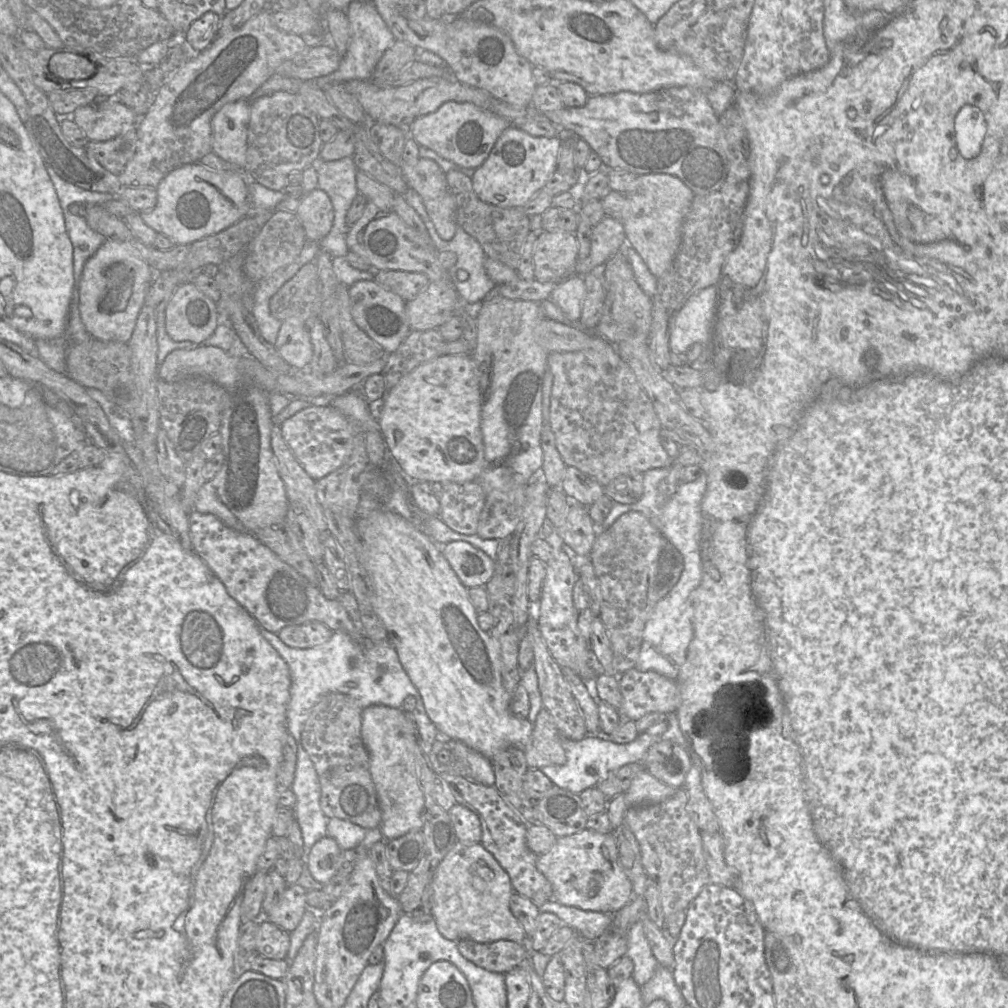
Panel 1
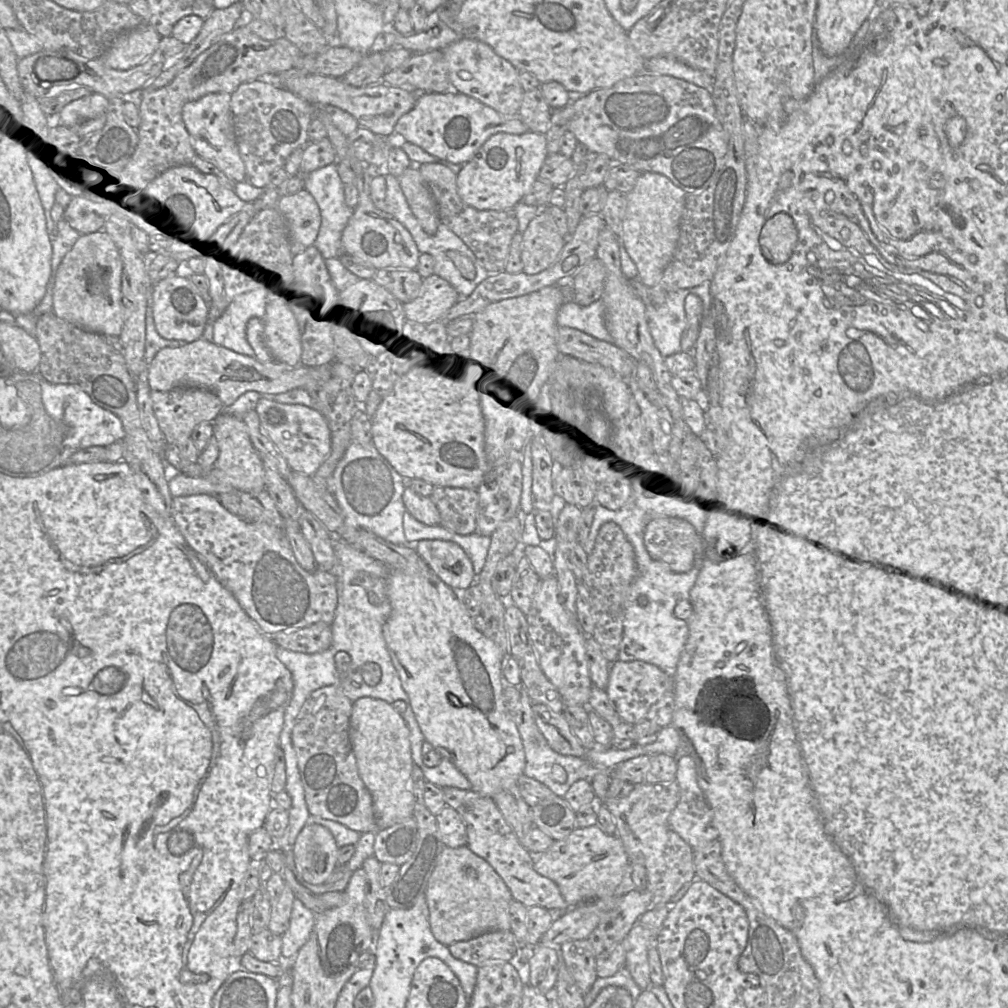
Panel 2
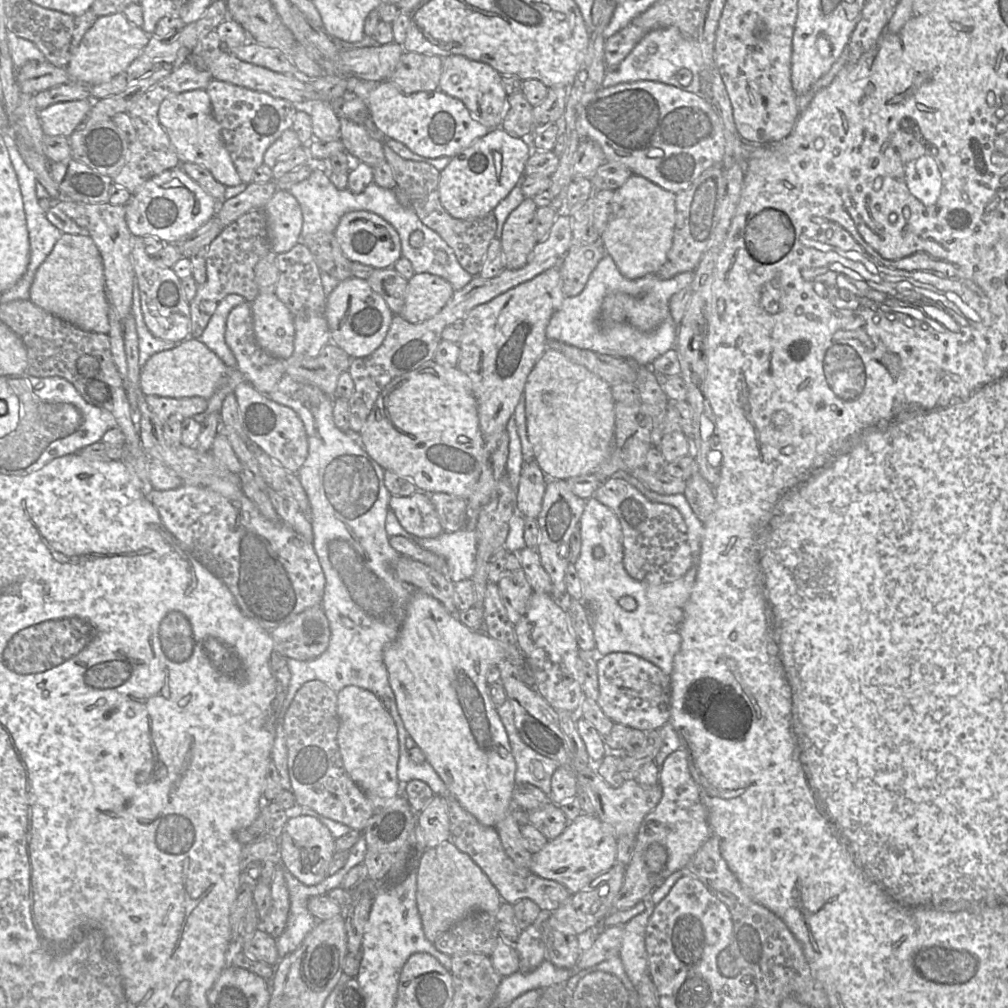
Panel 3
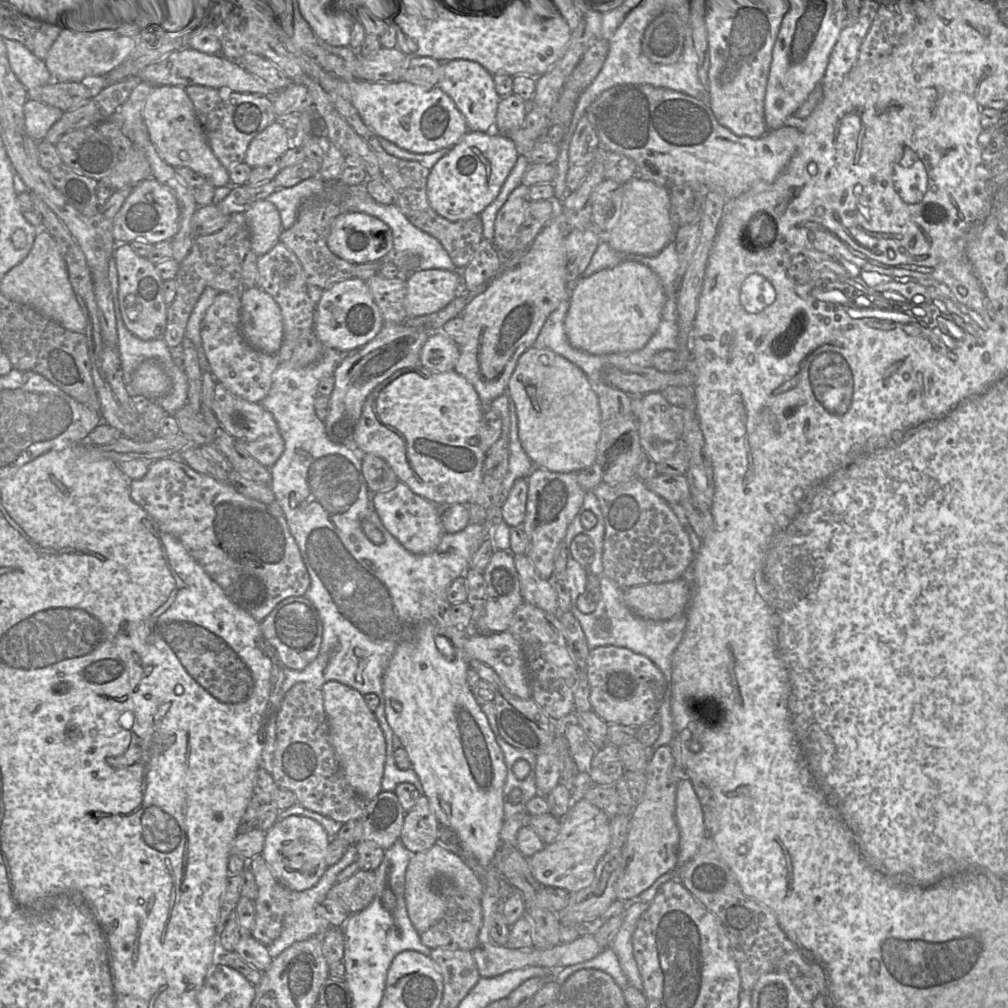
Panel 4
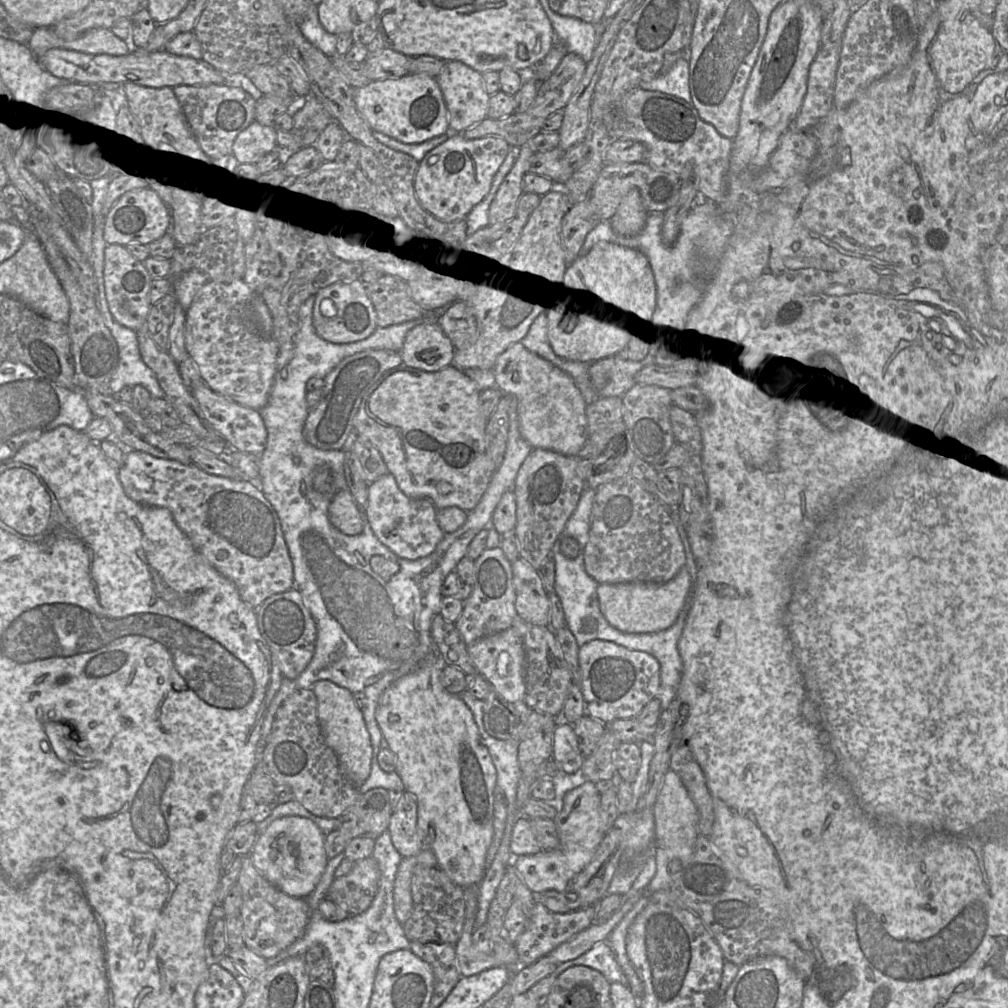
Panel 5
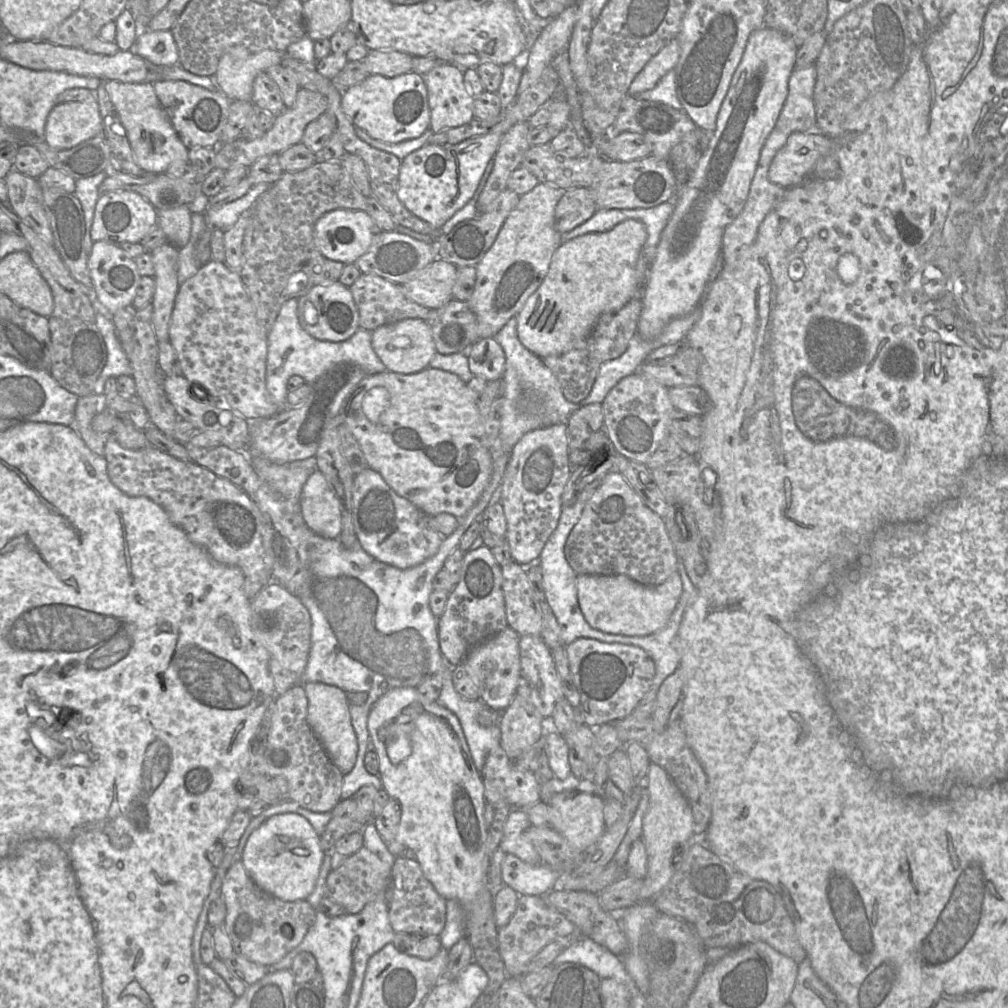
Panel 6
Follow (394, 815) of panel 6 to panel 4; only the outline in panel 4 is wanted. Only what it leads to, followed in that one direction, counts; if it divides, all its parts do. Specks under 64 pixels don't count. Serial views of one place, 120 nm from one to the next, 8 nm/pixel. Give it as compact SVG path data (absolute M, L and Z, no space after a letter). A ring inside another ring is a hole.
M421 794L415 806L406 812L400 841L412 854L428 850L437 843L439 827L427 797Z

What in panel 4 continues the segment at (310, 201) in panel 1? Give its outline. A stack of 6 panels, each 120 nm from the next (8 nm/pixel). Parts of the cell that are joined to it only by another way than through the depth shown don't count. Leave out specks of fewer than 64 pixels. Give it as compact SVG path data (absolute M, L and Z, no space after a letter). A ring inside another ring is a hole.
M264 199L255 202L244 214L251 235L251 250L258 255L266 254L280 242L284 230L278 209Z

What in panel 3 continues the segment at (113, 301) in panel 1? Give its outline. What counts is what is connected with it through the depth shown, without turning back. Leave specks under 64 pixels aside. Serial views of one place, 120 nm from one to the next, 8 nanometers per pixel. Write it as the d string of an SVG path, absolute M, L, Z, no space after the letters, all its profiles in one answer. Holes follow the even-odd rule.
M63 234L36 271L28 300L84 331L108 334L109 303L106 298L103 263L92 238Z

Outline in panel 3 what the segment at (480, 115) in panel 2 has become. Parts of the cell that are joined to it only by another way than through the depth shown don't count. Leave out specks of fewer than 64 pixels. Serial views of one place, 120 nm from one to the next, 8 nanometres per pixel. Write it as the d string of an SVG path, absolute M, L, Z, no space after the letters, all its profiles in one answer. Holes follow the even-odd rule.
M356 77L347 78L348 93L365 102L374 127L386 138L401 142L420 156L452 157L492 130L473 119L462 101L440 90L406 94L390 81L366 82Z

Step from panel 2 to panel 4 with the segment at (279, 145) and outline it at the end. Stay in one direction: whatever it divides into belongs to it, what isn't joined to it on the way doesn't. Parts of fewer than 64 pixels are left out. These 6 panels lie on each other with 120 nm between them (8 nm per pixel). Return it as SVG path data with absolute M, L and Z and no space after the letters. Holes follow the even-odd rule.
M190 85L185 88L185 91L193 103L209 146L226 168L244 162L252 139L278 120L271 97L268 96L238 93L228 88L210 88L201 85Z

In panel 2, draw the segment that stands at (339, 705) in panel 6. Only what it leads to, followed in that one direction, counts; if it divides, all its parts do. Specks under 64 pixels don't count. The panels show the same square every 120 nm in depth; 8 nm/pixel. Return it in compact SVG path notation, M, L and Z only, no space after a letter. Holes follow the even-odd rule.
M362 697L353 702L349 738L358 773L371 794L377 829L413 817L414 795L410 780L414 769L409 729L402 715L384 700Z

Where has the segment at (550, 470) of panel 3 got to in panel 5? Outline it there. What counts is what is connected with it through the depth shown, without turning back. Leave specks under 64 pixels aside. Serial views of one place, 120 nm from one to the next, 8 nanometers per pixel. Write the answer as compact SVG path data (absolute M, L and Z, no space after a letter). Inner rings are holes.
M521 342L501 353L494 366L495 387L518 401L518 421L522 437L533 449L544 449L578 457L589 439L586 401L576 383L550 361L529 351Z

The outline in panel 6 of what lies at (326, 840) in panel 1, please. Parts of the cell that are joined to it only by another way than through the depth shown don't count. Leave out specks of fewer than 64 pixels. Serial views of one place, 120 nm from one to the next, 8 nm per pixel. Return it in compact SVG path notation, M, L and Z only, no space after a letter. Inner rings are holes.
M280 813L265 820L248 838L241 862L263 891L283 901L306 900L313 892L325 855L320 836L297 813Z

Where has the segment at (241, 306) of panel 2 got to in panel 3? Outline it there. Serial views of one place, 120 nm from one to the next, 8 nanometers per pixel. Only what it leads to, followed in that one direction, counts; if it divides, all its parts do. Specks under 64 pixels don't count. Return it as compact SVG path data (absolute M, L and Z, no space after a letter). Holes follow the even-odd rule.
M231 294L225 297L219 303L204 332L198 337L227 366L236 367L237 363L231 349L225 341L227 318L233 308L243 303L249 303L243 296Z

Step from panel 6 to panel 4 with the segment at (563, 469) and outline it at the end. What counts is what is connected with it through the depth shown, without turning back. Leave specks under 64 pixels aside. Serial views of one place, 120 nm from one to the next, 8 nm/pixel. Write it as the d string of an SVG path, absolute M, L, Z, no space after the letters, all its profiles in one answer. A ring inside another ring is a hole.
M535 467L527 477L528 494L522 527L528 537L526 556L540 577L549 580L554 569L554 555L565 538L568 525L579 513L586 491L577 481L577 473L552 472Z

